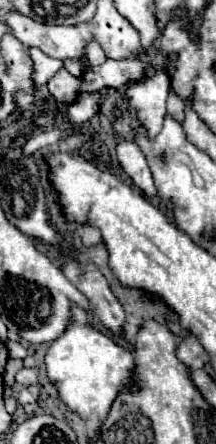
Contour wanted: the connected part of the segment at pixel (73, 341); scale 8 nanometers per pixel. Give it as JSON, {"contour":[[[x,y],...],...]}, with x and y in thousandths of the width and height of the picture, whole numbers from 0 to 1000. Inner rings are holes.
{"contour":[[[366,698],[366,707],[338,707],[338,725],[301,743],[301,752],[236,775],[208,802],[208,824],[227,856],[273,878],[292,905],[375,941],[449,932],[458,946],[495,937],[514,905],[625,829],[616,797],[597,788],[560,784],[514,757],[394,730],[384,698]]]}

